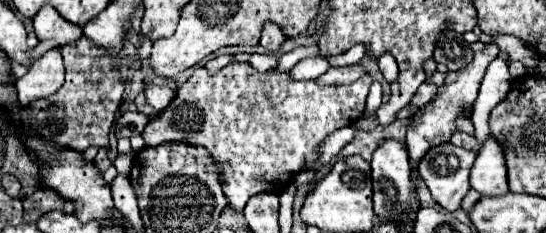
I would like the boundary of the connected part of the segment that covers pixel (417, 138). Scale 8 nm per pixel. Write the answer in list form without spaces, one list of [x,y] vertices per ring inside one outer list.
[[[493,42],[485,44],[485,48],[475,52],[473,60],[469,64],[465,64],[465,68],[455,70],[455,72],[447,72],[445,82],[437,88],[435,98],[413,114],[411,126],[407,128],[407,150],[409,150],[409,158],[411,158],[413,166],[419,164],[419,160],[423,158],[423,154],[429,148],[433,148],[437,144],[443,144],[443,142],[449,142],[451,134],[457,130],[455,128],[455,118],[461,116],[461,106],[467,106],[467,108],[473,106],[473,102],[477,98],[477,92],[479,92],[479,84],[485,76],[485,70],[497,58],[497,54],[499,54],[499,48]]]

